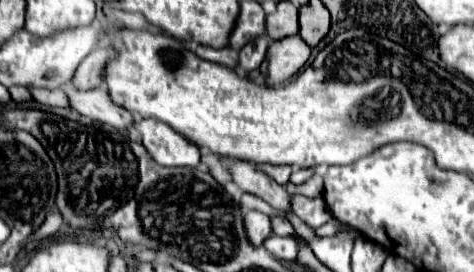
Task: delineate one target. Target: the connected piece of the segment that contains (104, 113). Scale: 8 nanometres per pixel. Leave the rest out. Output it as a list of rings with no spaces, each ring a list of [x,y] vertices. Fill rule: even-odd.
[[[73,80],[61,84],[61,90],[67,94],[71,108],[75,108],[81,116],[91,120],[109,124],[119,130],[127,130],[133,124],[133,116],[123,106],[115,104],[109,96],[107,88],[93,88],[93,90],[79,90]]]

